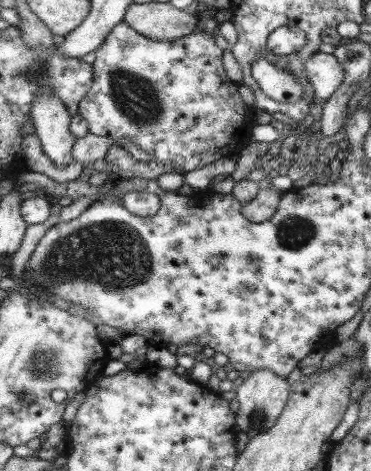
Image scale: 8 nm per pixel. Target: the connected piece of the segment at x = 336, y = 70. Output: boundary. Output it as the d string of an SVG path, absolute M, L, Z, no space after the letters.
M314 52L302 62L305 80L313 89L315 101L325 102L342 84L344 70L333 53Z

